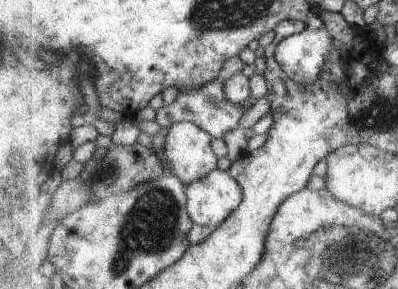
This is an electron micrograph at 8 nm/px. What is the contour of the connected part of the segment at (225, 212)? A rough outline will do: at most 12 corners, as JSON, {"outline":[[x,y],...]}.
{"outline":[[229,171],[187,186],[188,214],[216,230],[243,201]]}

